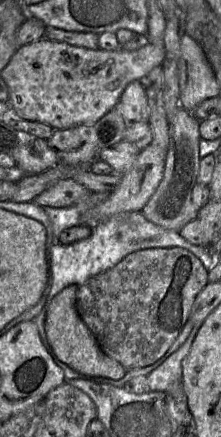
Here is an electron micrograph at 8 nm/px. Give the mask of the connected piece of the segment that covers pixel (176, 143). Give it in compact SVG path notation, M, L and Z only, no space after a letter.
M178 107L169 120L170 144L165 154L164 175L141 211L148 221L164 229L179 232L187 223L198 217L199 209L192 201L192 189L197 183L201 160L199 123L192 113L183 107Z

